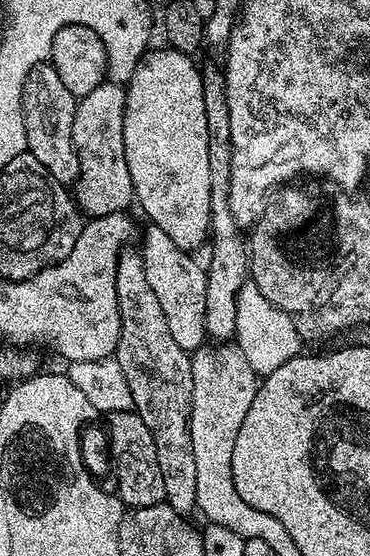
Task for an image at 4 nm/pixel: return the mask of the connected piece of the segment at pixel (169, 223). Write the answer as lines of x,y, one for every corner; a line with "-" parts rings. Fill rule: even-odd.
162,47
162,49
150,48
146,52
145,56
138,60
137,64
132,66
131,72
133,73
129,77
129,85
124,86
125,91
125,114
123,115
123,151
127,155
127,171
131,171
131,183
133,184
133,195
136,204
139,206
141,204
141,209
143,212
149,216
148,220
154,225
158,225
163,231
167,231
167,239
171,239
171,243
175,243
175,247
184,249
186,251
194,251
201,244
206,244
207,238
210,236
211,230
209,228
209,220
211,219
211,167
209,166
209,140
207,139
207,111
203,111
203,79
201,78
201,70
199,68
198,62
193,62
194,58
188,53
181,53
178,49
171,49
168,47

